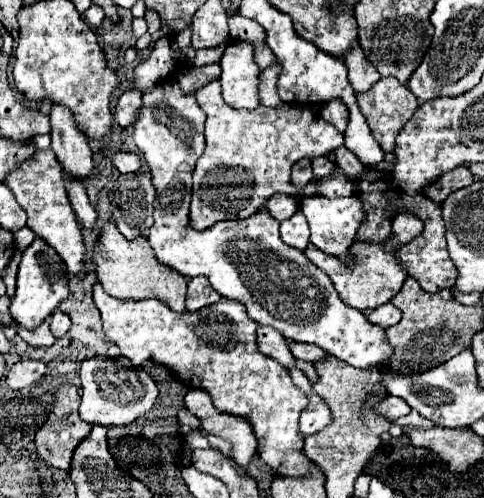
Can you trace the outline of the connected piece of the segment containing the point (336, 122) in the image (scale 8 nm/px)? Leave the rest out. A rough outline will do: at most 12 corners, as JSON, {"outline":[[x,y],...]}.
{"outline":[[340,98],[326,102],[322,118],[344,133],[348,108]]}

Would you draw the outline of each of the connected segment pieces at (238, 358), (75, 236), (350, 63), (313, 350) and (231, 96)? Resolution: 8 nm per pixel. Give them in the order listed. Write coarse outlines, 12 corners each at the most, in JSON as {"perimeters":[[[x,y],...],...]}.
{"perimeters":[[[94,284],[104,334],[250,422],[274,476],[308,474],[288,368],[222,298],[196,312]],[[36,150],[4,184],[26,228],[84,274],[80,222],[64,170]],[[358,44],[344,56],[348,80],[358,94],[380,80]],[[290,342],[294,358],[308,362],[322,360],[326,354],[316,344]],[[234,42],[220,60],[228,106],[260,105],[261,69],[247,42]]]}

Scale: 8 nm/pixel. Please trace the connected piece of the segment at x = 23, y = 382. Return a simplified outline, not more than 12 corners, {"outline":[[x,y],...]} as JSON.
{"outline":[[42,360],[16,362],[6,374],[12,390],[28,388],[46,374]]}

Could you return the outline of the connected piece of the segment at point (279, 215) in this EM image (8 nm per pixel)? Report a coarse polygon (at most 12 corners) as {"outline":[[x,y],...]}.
{"outline":[[274,194],[266,208],[276,220],[286,220],[298,210],[288,194]]}

